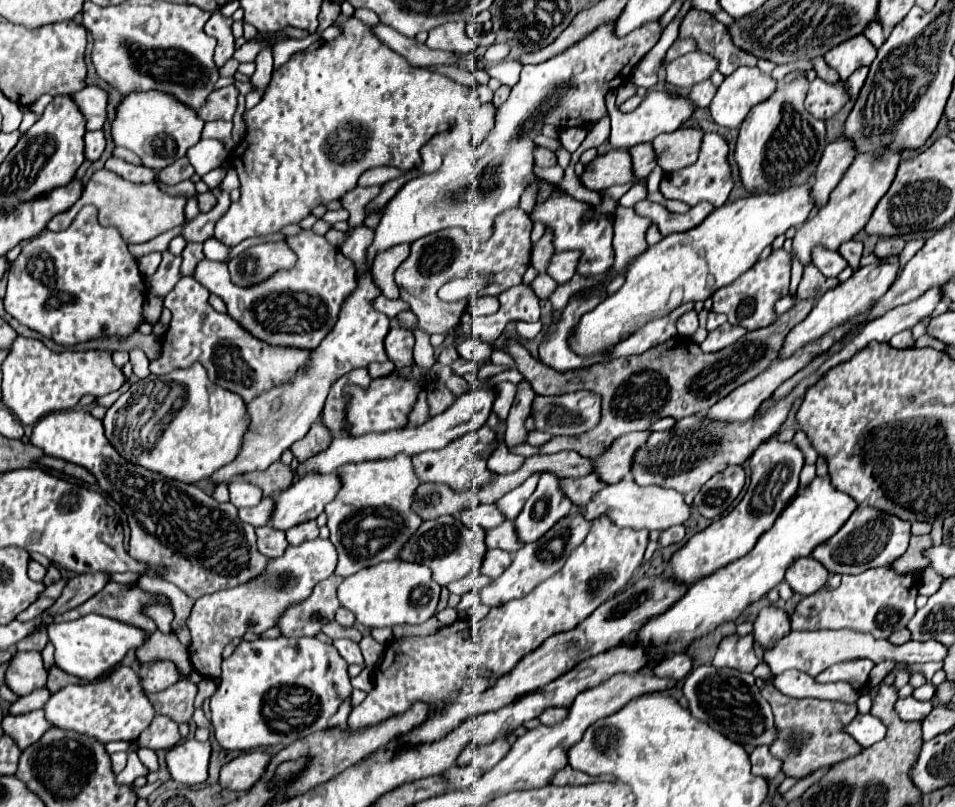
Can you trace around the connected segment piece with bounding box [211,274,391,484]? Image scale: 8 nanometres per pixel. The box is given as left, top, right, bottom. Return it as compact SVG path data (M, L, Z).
M371 274L357 278L359 286L357 290L343 302L341 314L333 330L323 338L323 342L315 348L311 364L303 368L293 382L285 386L277 386L271 392L261 394L255 398L255 402L249 402L249 416L251 416L251 430L247 432L247 438L243 442L243 450L239 452L239 458L235 462L223 466L223 470L217 470L211 480L215 484L229 482L233 476L251 472L251 470L267 470L273 462L281 458L281 454L299 438L303 438L309 430L309 426L319 418L325 396L329 392L329 386L343 374L355 370L355 368L367 368L371 362L387 362L387 352L383 346L383 340L389 332L389 318L385 314L379 314L371 306L371 298L379 296L379 288L373 284Z

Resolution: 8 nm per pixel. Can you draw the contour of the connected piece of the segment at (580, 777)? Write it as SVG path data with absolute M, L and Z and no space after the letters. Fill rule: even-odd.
M570 765L565 766L559 774L555 774L555 778L551 780L555 786L565 786L565 784L589 784L589 782L597 782L597 780L613 780L611 776L603 776L603 778L591 778L583 772L573 770Z

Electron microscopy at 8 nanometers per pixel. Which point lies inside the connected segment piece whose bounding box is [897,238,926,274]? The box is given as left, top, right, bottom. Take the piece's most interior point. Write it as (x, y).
(913, 246)

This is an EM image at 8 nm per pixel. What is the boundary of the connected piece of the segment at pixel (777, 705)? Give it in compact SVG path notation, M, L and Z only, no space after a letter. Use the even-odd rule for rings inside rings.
M763 662L755 666L753 676L765 680L761 694L773 706L775 724L779 726L779 738L773 742L773 746L769 750L775 758L779 758L783 762L783 772L787 776L793 776L793 778L807 776L807 774L819 770L821 766L829 766L829 764L837 764L841 760L853 758L863 750L863 746L859 746L859 742L855 742L855 738L851 738L845 732L845 726L857 714L855 704L843 704L843 702L819 700L819 698L801 698L801 700L787 698L769 682L771 672L769 672L767 664L763 664Z

